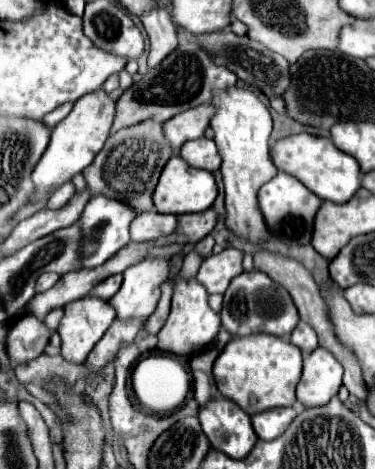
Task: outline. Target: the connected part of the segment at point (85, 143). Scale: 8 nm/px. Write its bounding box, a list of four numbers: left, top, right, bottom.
[32,90,116,202]

